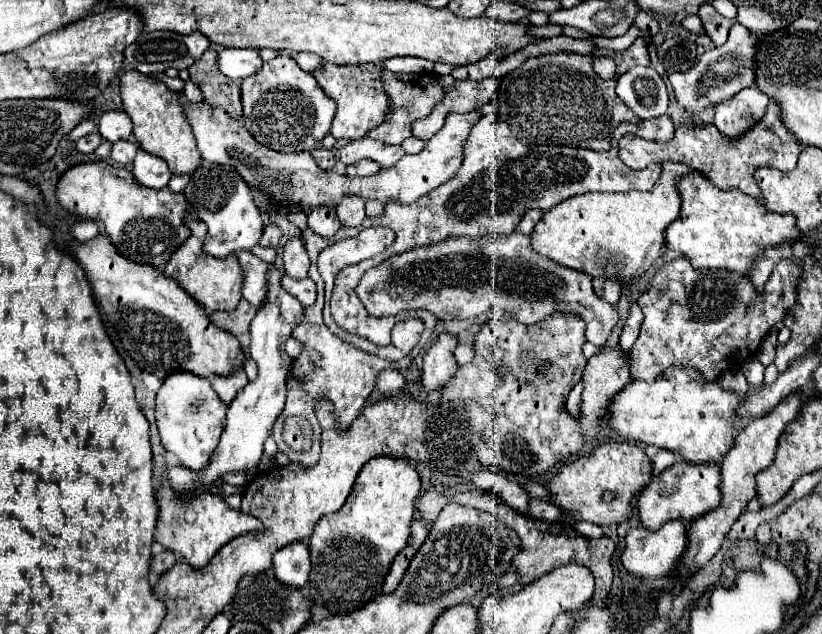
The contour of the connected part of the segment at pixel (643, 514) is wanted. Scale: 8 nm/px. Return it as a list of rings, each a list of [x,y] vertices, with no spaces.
[[[677,460],[671,468],[655,476],[653,482],[639,494],[637,510],[645,528],[657,530],[669,520],[697,520],[705,512],[721,504],[721,466],[719,464],[689,464],[689,460]]]

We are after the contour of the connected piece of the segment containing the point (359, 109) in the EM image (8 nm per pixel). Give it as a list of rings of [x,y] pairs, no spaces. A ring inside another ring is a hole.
[[[327,64],[313,72],[317,78],[319,86],[323,92],[337,102],[337,114],[333,118],[331,134],[337,140],[355,140],[363,138],[371,128],[383,122],[387,110],[389,110],[389,98],[385,96],[383,84],[381,84],[381,66],[377,64],[361,64],[361,66],[337,66],[337,64]]]

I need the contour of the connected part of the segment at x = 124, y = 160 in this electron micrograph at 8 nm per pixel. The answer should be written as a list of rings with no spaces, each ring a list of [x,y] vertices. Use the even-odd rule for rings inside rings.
[[[113,142],[111,160],[117,164],[129,164],[129,162],[133,162],[137,150],[139,150],[139,146],[133,142]]]

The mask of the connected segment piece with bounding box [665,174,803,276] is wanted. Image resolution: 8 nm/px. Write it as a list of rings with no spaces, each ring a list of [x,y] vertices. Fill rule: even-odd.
[[[685,176],[677,188],[683,198],[681,216],[665,230],[665,242],[667,248],[689,258],[693,268],[725,268],[749,276],[755,256],[765,248],[803,236],[795,226],[793,214],[773,214],[739,190],[719,190],[705,176]]]

